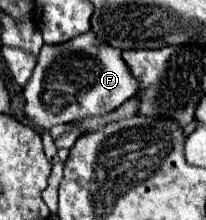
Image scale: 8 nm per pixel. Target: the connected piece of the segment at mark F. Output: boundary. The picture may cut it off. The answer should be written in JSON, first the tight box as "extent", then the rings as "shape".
{"extent":[24,33,140,129],"shape":[[[94,33],[78,35],[60,45],[44,45],[38,53],[38,65],[24,87],[24,113],[34,125],[50,129],[54,125],[82,121],[86,117],[108,115],[124,101],[134,97],[140,81],[124,63],[122,49],[102,43]]]}

